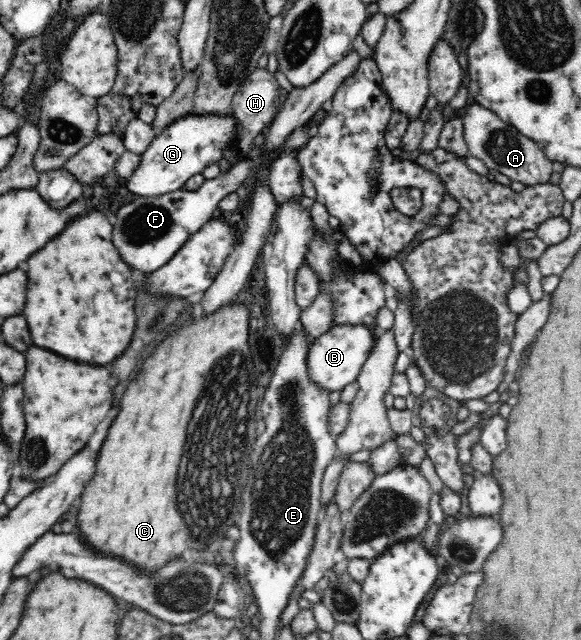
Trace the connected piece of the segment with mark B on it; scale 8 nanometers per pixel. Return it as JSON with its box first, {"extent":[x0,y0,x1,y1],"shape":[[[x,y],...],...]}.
{"extent":[305,326,374,393],"shape":[[[333,326],[327,333],[313,340],[308,348],[305,364],[309,380],[329,393],[341,391],[348,383],[358,379],[365,360],[369,357],[374,345],[371,330],[365,326]]]}

